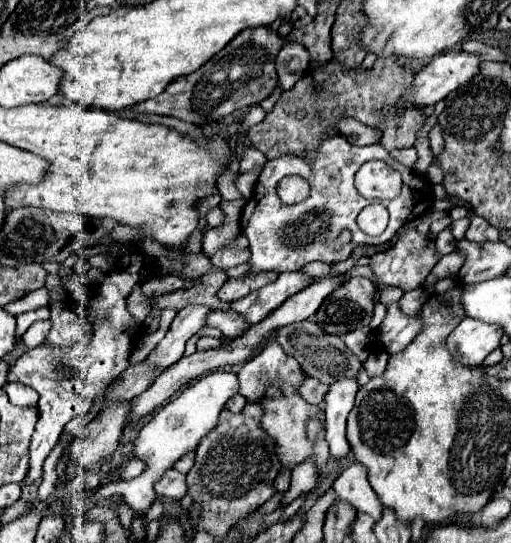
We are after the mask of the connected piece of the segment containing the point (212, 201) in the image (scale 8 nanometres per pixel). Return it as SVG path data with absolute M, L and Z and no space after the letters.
M215 192L215 194L211 194L211 196L205 196L203 200L199 200L199 228L205 228L205 214L207 214L211 208L219 206L219 202L221 202L219 192Z

